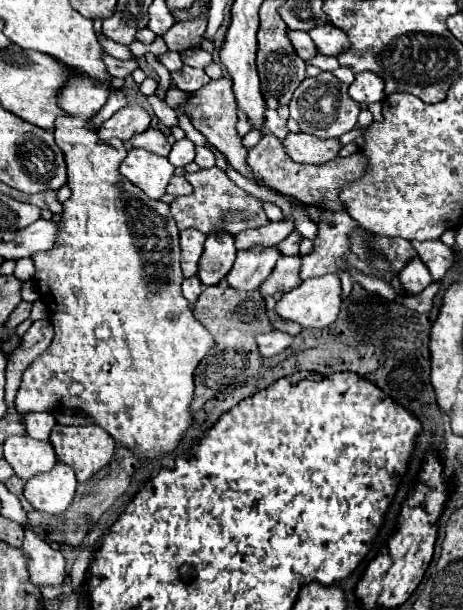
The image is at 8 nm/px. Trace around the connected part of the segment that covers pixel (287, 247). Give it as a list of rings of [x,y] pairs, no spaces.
[[[294,230],[294,232],[292,232],[290,236],[286,236],[276,248],[280,248],[280,254],[282,254],[282,256],[294,256],[294,254],[298,254],[300,240],[302,240],[302,236]]]

